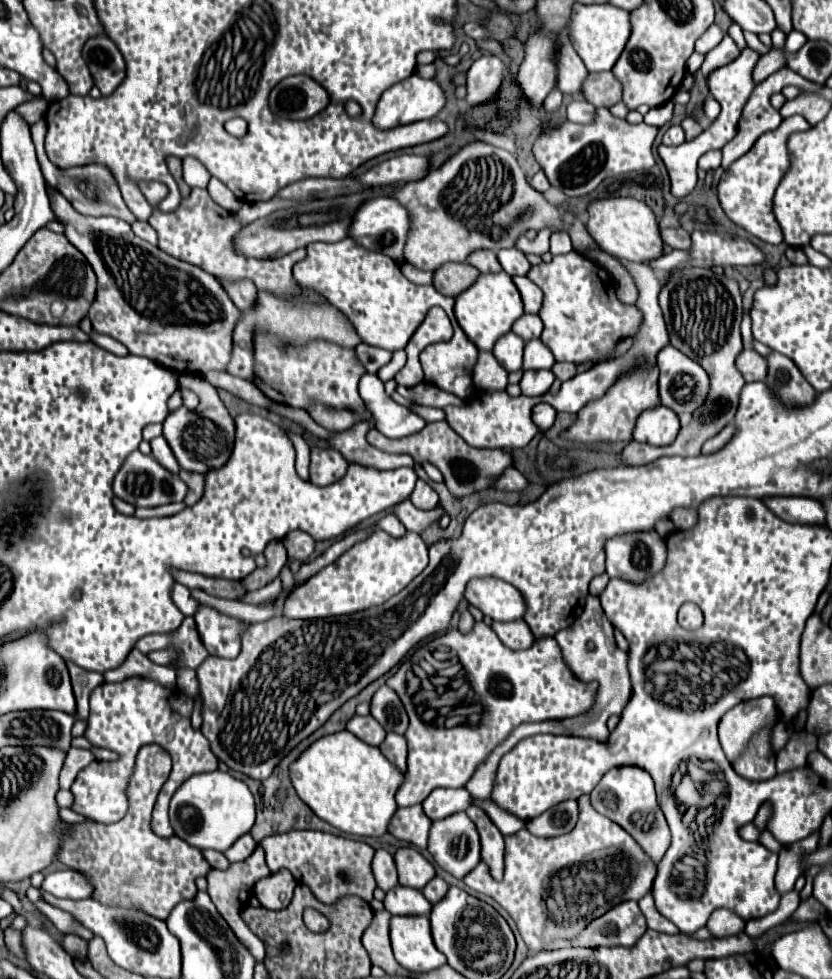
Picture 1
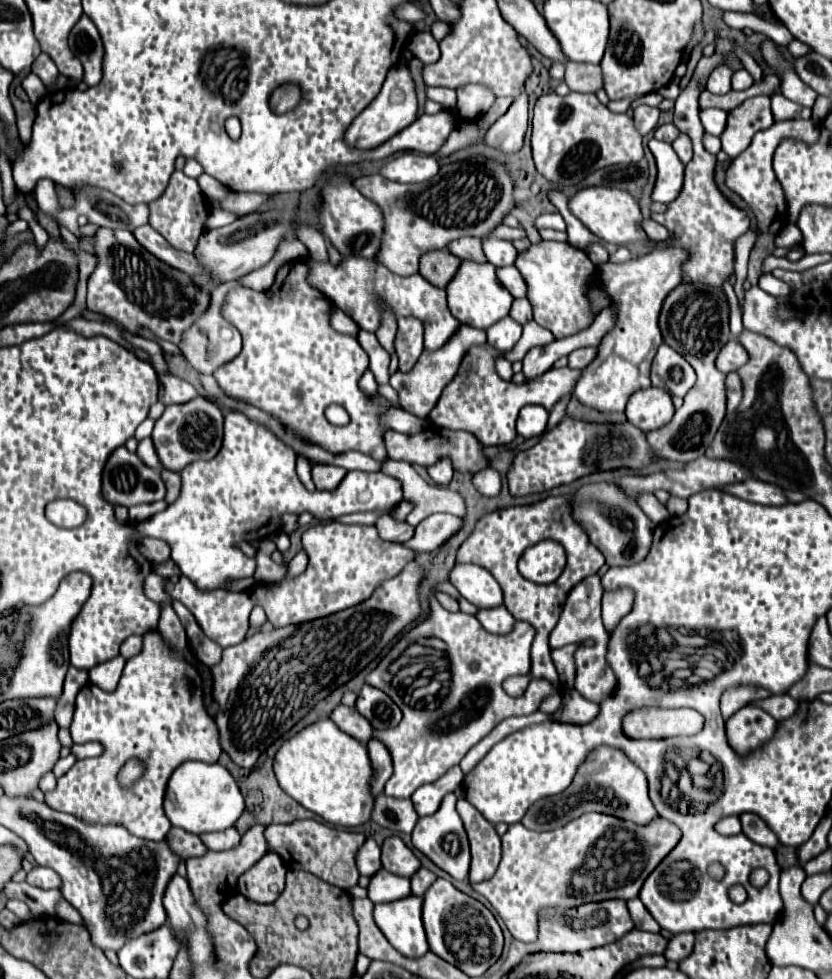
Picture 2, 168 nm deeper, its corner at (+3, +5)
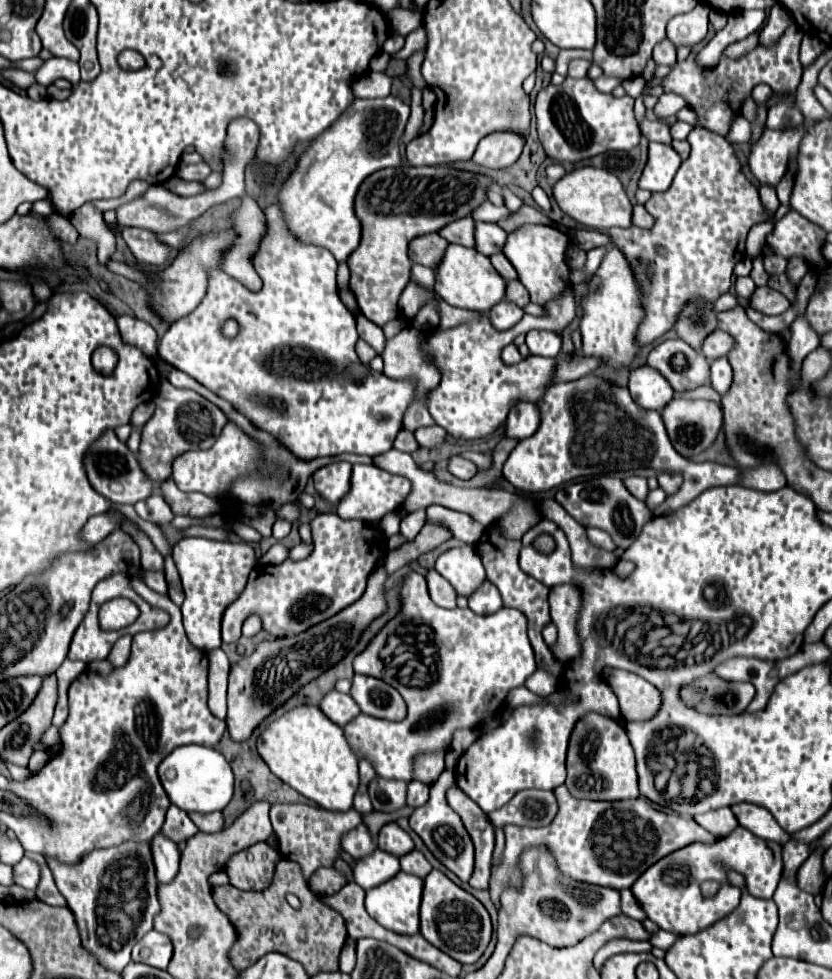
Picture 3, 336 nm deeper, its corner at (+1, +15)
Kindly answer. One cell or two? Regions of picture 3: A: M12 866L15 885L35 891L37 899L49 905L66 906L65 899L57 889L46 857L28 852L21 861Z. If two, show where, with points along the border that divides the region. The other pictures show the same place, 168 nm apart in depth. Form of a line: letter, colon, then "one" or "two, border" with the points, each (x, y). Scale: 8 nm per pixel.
A: two, border (26, 855), (39, 867), (39, 878), (35, 890)

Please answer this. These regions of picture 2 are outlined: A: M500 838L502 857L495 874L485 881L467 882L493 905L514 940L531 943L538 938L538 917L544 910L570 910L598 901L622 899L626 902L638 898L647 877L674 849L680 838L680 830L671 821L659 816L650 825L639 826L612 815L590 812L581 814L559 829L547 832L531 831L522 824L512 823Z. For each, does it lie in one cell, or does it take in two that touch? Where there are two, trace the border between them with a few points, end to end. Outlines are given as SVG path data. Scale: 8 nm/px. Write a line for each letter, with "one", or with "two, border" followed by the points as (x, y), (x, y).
A: one

